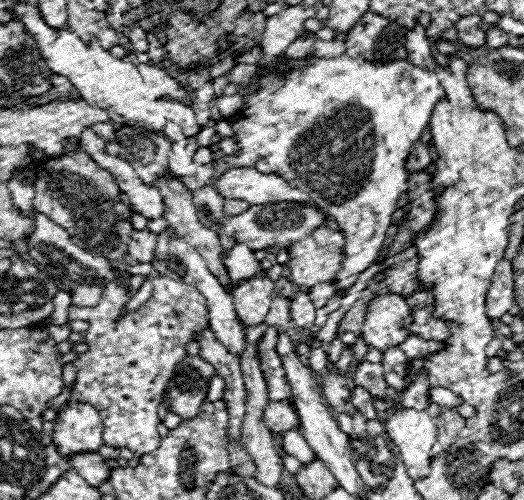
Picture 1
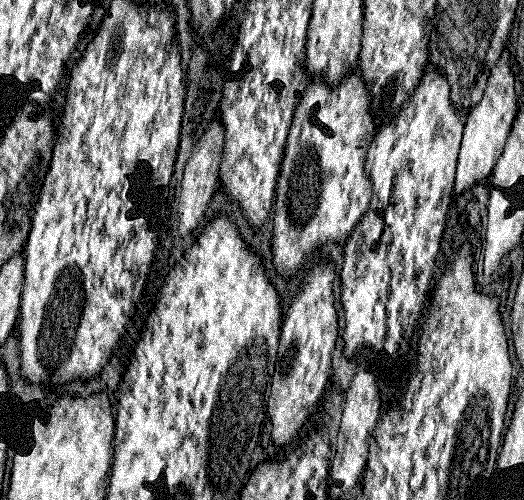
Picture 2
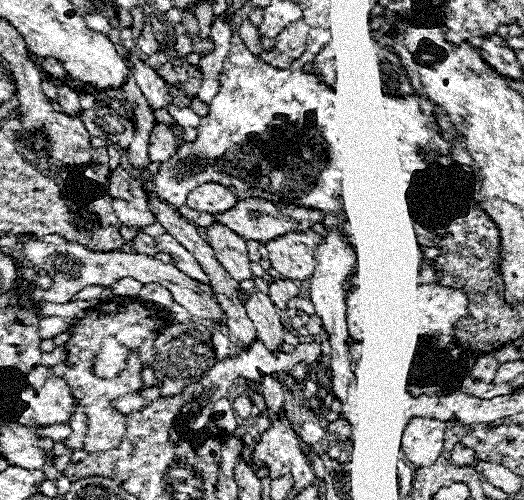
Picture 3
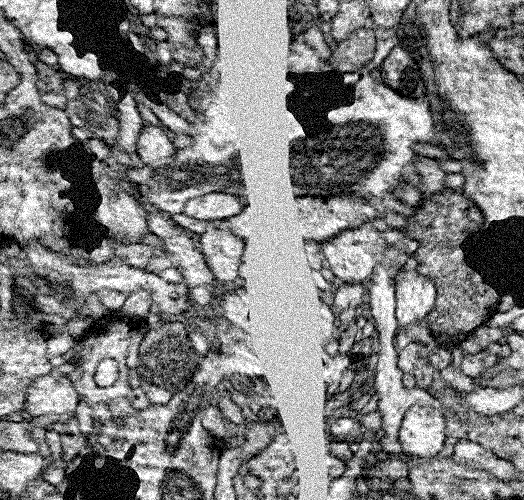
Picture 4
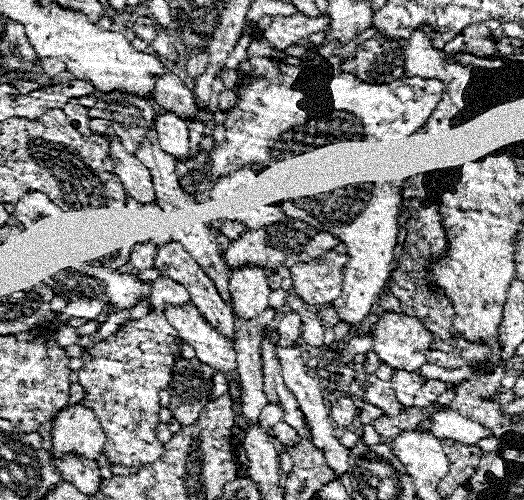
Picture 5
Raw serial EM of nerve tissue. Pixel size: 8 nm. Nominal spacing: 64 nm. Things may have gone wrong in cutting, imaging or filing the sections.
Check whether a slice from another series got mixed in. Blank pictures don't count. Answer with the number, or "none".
2

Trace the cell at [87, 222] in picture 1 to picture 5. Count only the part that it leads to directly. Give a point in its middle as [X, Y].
[16, 153]

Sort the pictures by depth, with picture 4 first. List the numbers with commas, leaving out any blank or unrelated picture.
4, 3, 5, 1

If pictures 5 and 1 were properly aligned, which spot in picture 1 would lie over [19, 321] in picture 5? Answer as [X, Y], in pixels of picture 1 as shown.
[21, 313]

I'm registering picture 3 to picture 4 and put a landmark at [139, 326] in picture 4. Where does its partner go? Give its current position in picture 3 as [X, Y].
[160, 313]

